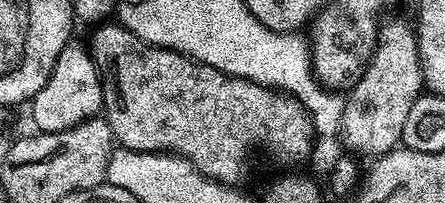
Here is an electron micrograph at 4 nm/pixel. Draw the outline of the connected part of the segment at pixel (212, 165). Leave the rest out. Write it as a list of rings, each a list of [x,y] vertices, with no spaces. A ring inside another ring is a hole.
[[[100,25],[95,28],[90,42],[92,58],[100,69],[104,86],[103,118],[108,120],[112,138],[131,151],[154,151],[178,155],[192,164],[207,179],[218,183],[240,185],[248,175],[248,162],[255,151],[261,151],[276,163],[292,167],[304,163],[312,155],[312,146],[318,142],[312,116],[295,95],[267,87],[249,79],[237,79],[205,63],[198,63],[177,51],[155,47],[119,25]]]

